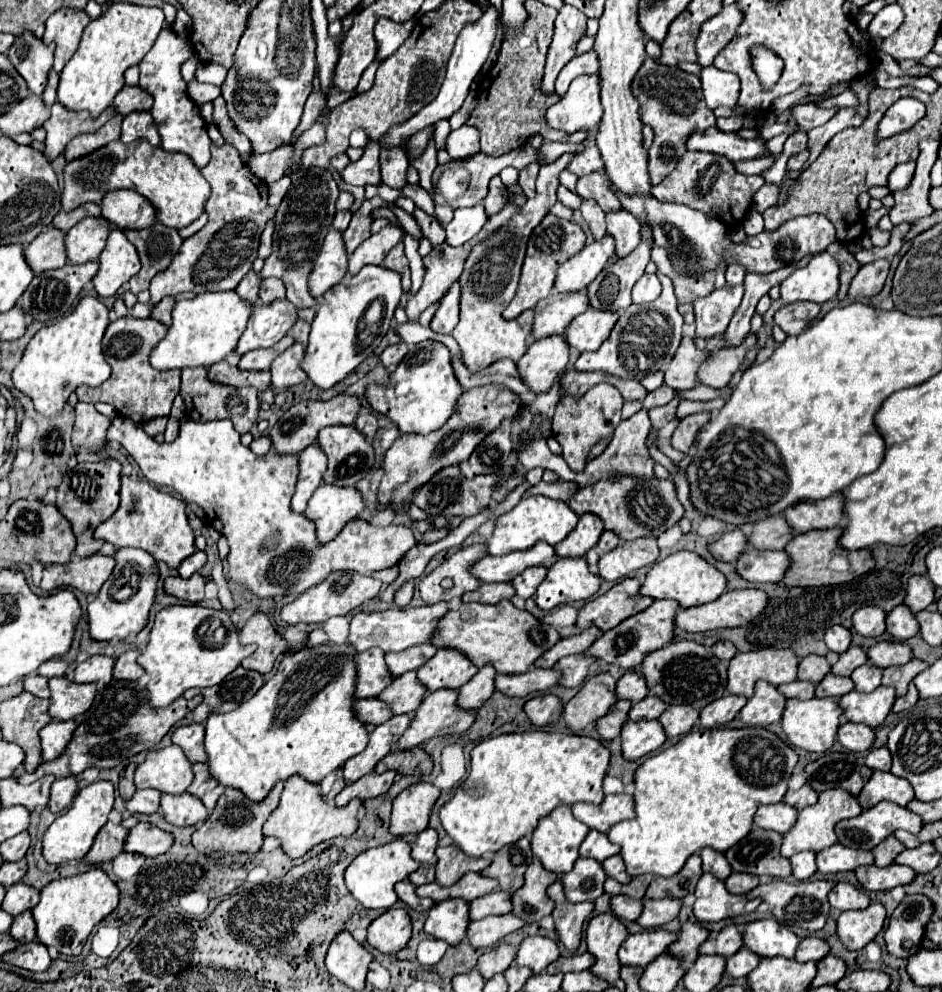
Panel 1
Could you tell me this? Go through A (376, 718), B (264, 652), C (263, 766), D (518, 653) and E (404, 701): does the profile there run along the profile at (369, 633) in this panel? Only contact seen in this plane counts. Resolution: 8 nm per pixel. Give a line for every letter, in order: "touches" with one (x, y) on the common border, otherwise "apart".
A: apart
B: apart
C: touches (353, 646)
D: touches (438, 625)
E: apart

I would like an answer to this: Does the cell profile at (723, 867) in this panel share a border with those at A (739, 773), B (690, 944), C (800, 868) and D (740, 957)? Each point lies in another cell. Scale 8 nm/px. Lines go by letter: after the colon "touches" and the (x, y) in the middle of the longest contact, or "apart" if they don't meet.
A: touches (711, 848)
B: apart
C: apart
D: apart

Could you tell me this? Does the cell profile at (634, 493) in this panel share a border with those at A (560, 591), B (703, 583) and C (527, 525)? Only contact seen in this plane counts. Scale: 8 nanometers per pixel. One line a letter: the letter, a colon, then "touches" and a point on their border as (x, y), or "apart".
A: apart
B: apart
C: touches (573, 509)

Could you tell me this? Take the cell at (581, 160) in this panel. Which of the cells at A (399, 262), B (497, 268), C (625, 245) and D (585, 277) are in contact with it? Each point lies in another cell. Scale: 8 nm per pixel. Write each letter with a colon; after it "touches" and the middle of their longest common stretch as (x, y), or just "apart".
A: apart
B: touches (569, 161)
C: apart
D: apart

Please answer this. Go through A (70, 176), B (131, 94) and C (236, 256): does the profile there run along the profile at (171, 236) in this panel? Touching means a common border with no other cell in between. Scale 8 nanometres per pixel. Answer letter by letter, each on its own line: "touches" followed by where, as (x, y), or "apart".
A: touches (167, 225)
B: apart
C: touches (167, 267)

